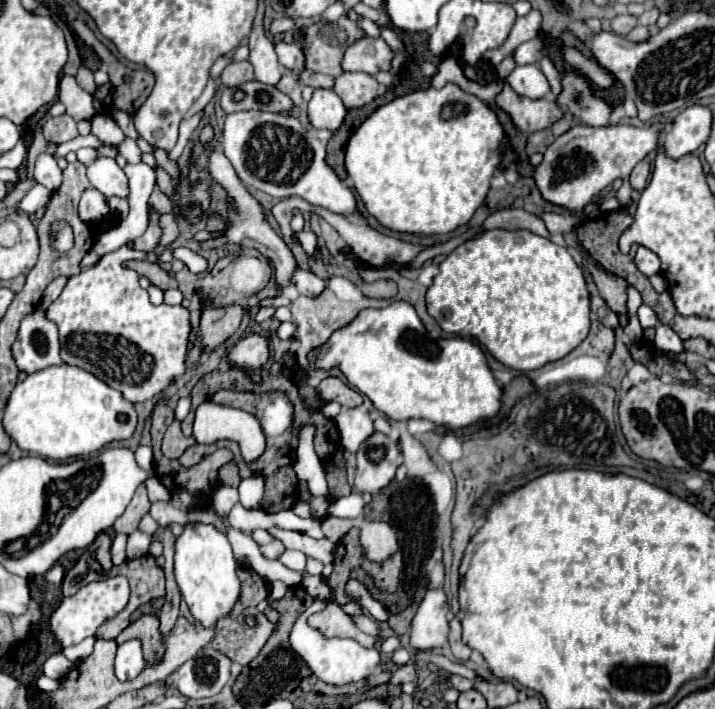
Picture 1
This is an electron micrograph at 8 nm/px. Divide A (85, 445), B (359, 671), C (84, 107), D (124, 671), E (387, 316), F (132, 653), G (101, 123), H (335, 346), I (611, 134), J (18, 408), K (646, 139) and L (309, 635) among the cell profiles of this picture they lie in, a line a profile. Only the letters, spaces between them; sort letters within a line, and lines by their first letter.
A J
B L
C
D F
E H
G
I K

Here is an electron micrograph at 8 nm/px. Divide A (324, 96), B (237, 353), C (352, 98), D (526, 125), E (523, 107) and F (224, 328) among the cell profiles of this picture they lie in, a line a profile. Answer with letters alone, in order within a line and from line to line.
A
B
C
D E
F

